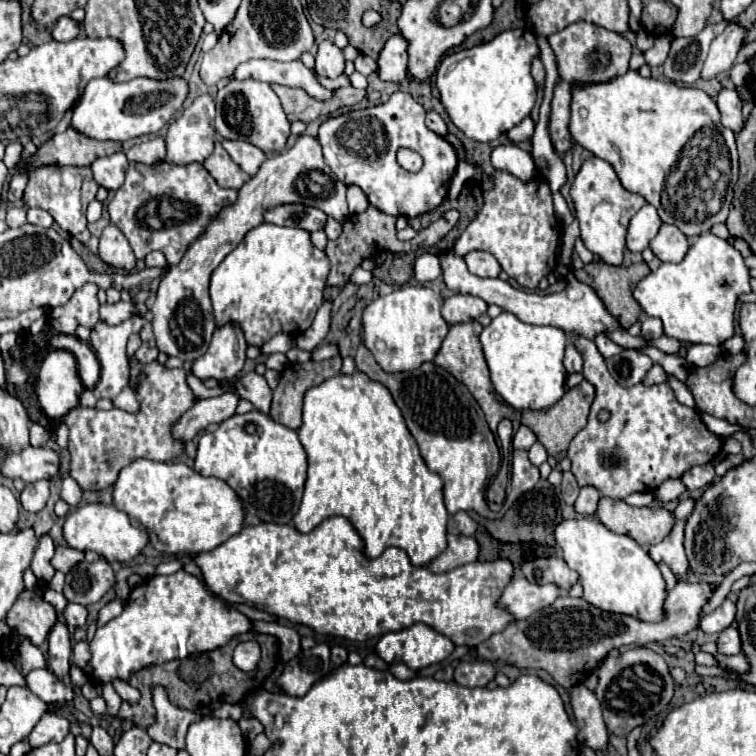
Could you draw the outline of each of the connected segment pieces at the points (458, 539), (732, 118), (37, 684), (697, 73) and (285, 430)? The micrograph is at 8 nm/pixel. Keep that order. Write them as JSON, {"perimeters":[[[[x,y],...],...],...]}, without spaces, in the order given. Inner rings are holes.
{"perimeters":[[[[447,535],[447,549],[433,559],[427,569],[433,573],[445,573],[451,571],[455,567],[461,567],[465,563],[473,563],[477,561],[479,555],[479,545],[473,537],[463,537],[463,535]]],[[[723,89],[715,99],[719,113],[721,113],[721,125],[731,129],[733,133],[739,133],[743,129],[743,113],[741,113],[741,101],[737,97],[735,89]]],[[[47,669],[31,671],[27,675],[27,685],[29,685],[31,693],[35,693],[39,699],[43,699],[47,703],[71,703],[71,701],[75,701],[75,691]]],[[[727,21],[717,25],[707,25],[699,35],[689,39],[675,39],[669,51],[665,67],[665,77],[681,83],[695,83],[701,77],[701,67],[707,59],[709,43],[727,27]]],[[[253,409],[245,415],[229,417],[213,433],[201,435],[195,471],[203,477],[219,477],[233,487],[249,515],[255,515],[261,521],[291,523],[299,511],[301,491],[305,487],[307,455],[299,443],[297,431]]]]}

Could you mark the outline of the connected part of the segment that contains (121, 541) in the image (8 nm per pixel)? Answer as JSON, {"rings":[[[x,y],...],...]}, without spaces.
{"rings":[[[103,503],[85,505],[85,507],[77,507],[75,511],[71,511],[63,525],[63,539],[69,547],[79,549],[79,551],[95,551],[97,555],[105,557],[109,563],[131,561],[133,557],[141,553],[141,549],[149,541],[145,529],[131,525],[129,517],[123,511],[117,511],[113,505],[103,505]]]}

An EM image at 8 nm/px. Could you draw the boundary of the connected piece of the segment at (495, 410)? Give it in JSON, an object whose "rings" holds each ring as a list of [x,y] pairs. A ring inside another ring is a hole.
{"rings":[[[477,321],[451,325],[447,337],[443,339],[443,345],[441,345],[437,357],[433,359],[433,363],[439,365],[439,367],[443,367],[445,371],[449,371],[457,381],[461,381],[461,383],[473,393],[473,397],[477,399],[479,407],[481,407],[483,413],[485,413],[485,419],[487,419],[491,431],[495,433],[501,419],[507,417],[507,419],[511,419],[511,421],[517,421],[517,419],[519,419],[519,413],[517,413],[511,405],[503,403],[503,401],[499,399],[497,391],[493,389],[493,383],[491,383],[491,379],[489,379],[489,367],[487,367],[487,363],[485,363],[483,349],[481,349],[481,341],[479,341],[481,329],[483,329],[483,327],[481,327]]]}

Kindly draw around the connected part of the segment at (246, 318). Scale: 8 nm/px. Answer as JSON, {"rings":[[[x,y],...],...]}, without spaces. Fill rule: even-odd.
{"rings":[[[261,223],[245,235],[211,275],[209,293],[215,325],[237,323],[247,345],[253,347],[261,347],[277,333],[297,337],[311,327],[317,309],[323,305],[327,275],[329,257],[311,243],[307,231]]]}

